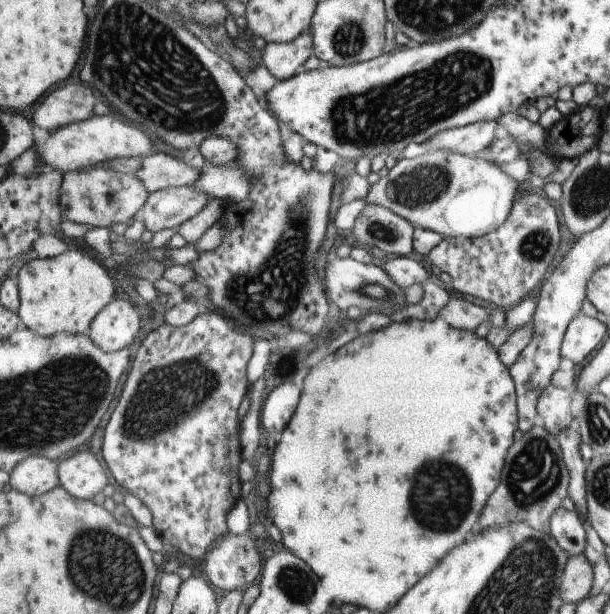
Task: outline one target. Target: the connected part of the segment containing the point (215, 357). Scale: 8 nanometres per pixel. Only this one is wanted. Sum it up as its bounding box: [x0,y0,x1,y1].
[102,310,255,560]

